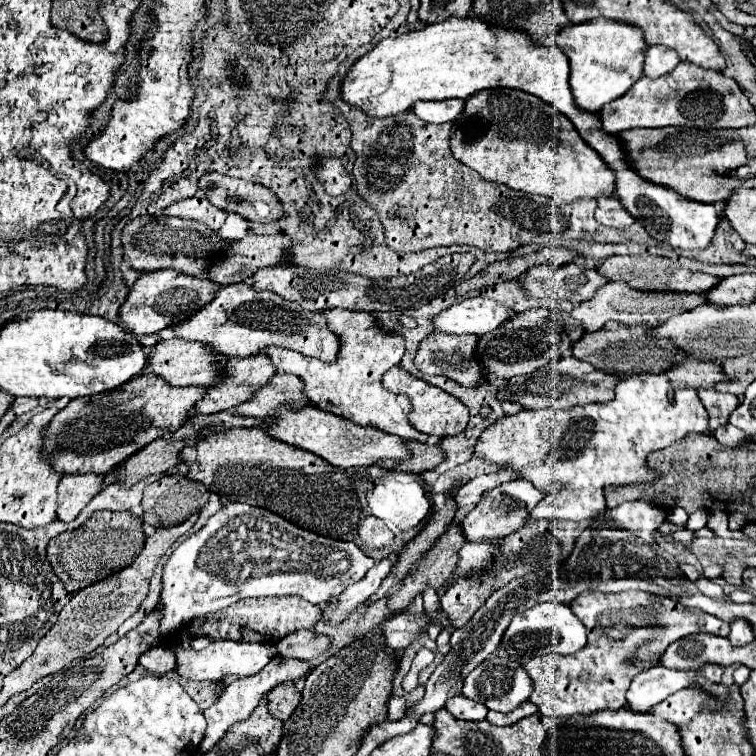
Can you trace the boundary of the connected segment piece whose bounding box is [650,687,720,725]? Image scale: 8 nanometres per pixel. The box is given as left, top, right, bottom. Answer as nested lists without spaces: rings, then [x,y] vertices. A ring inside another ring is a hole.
[[[680,689],[678,693],[670,695],[668,699],[664,699],[662,703],[658,703],[650,715],[656,715],[668,723],[674,723],[674,725],[680,725],[680,723],[688,723],[694,715],[700,713],[702,705],[706,705],[708,709],[716,711],[718,707],[718,699],[714,699],[712,695],[700,691],[700,689]]]

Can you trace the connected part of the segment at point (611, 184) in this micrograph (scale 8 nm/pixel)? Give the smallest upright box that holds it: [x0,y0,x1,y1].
[450,89,616,203]

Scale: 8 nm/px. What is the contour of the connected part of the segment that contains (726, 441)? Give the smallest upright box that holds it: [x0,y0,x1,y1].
[714,425,736,449]

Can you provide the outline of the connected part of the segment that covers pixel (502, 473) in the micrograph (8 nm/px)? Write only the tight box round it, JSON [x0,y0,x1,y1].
[454,469,518,515]

